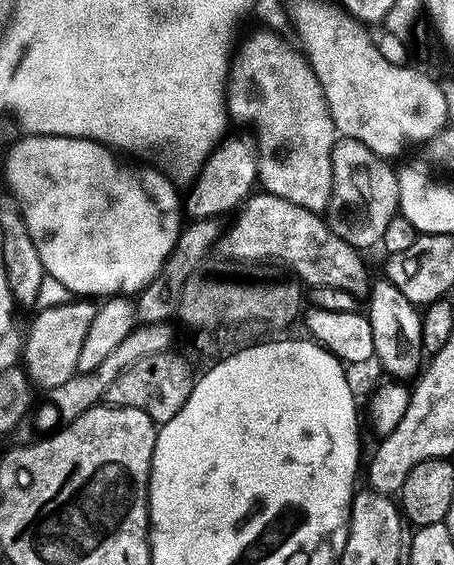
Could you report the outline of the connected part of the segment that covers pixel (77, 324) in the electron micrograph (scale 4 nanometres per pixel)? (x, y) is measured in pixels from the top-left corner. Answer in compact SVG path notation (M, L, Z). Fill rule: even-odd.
M80 298L37 313L38 317L30 324L30 333L25 333L20 353L24 371L35 389L49 390L60 386L60 382L68 382L68 378L78 371L80 345L84 342L84 334L88 334L88 326L92 326L94 310L95 305L89 299Z

